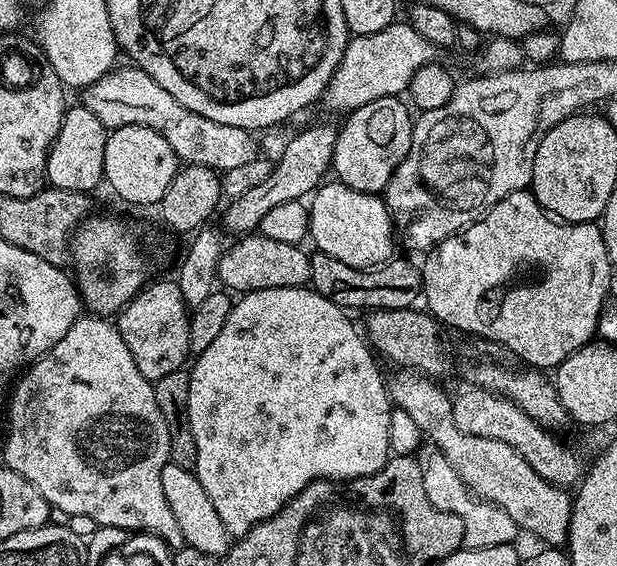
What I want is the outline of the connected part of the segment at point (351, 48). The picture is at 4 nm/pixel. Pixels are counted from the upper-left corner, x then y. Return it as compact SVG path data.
M396 20L381 28L381 32L356 34L348 41L337 72L323 93L322 105L331 110L350 112L373 100L402 95L402 90L404 93L410 87L413 76L417 76L421 67L436 61L435 54L437 47L418 34L407 20Z

